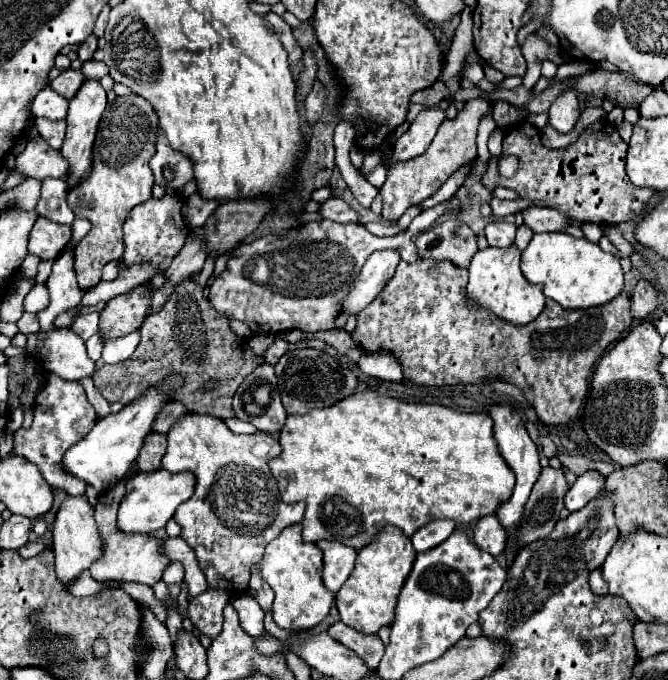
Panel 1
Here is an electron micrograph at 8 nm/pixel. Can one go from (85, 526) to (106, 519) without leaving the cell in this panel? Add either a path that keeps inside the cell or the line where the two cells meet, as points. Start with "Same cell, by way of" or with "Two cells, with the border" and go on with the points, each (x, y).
Two cells, with the border (89, 571), (92, 564), (100, 561), (105, 550), (103, 537), (101, 537), (94, 518), (95, 507)

